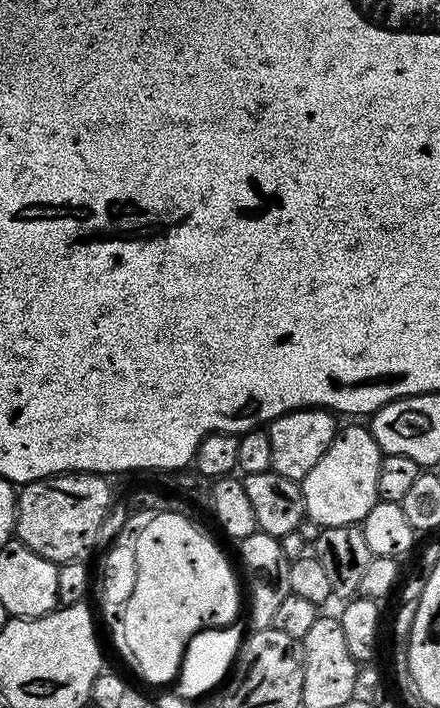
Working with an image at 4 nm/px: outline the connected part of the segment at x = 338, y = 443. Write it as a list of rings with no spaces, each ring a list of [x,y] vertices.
[[[352,422],[349,428],[341,427],[330,450],[318,458],[314,470],[306,474],[302,482],[304,510],[307,519],[321,528],[330,526],[359,525],[366,514],[378,503],[378,466],[382,455],[378,442],[374,442],[371,431],[363,423]]]

